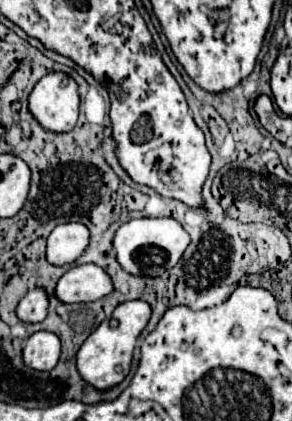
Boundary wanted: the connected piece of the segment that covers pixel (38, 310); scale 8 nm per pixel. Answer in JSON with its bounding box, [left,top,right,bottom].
[18,287,48,323]

